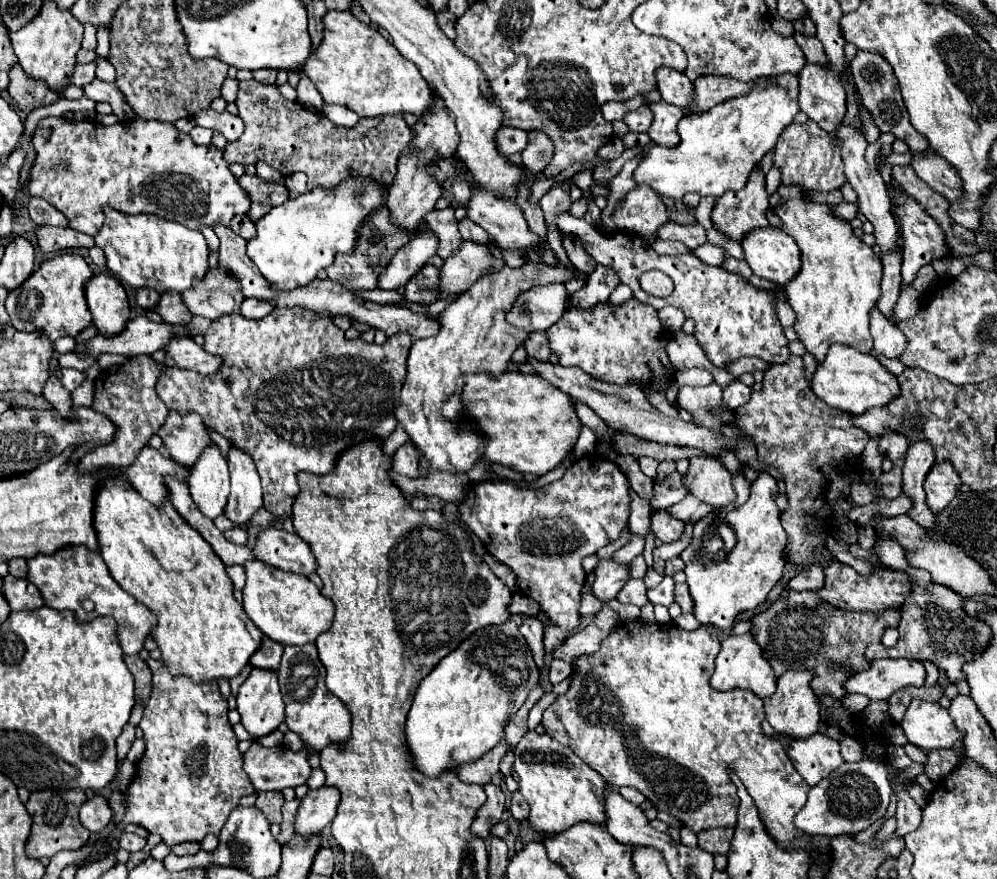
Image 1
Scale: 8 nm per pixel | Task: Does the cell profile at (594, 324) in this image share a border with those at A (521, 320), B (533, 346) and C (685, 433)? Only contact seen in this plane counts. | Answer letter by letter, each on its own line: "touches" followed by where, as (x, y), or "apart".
A: touches (556, 320)
B: touches (548, 341)
C: touches (601, 379)

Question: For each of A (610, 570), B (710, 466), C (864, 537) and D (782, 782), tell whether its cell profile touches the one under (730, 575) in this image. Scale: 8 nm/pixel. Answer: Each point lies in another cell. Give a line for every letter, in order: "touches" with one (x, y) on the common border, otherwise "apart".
A: apart
B: touches (723, 509)
C: apart
D: touches (710, 624)

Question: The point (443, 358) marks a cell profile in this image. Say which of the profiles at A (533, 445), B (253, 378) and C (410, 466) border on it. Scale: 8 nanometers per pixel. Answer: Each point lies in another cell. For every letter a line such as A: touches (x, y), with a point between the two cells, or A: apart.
A: touches (471, 417)
B: touches (402, 383)
C: touches (418, 458)

